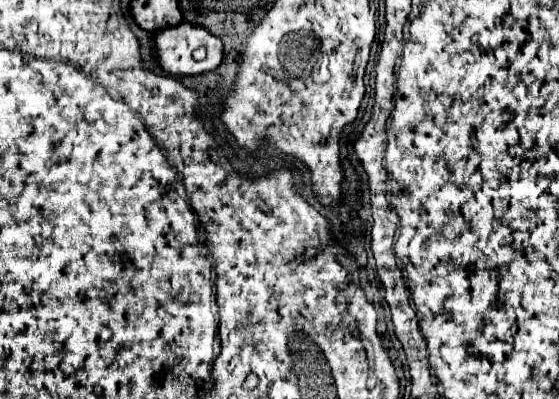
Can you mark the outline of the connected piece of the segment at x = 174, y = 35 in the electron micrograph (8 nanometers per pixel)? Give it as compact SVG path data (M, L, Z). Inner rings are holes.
M180 22L178 26L164 28L164 30L154 34L154 42L156 42L156 54L158 54L158 60L160 60L160 66L170 74L202 74L202 72L210 72L210 70L216 70L224 60L224 44L222 44L222 40L218 36L214 36L210 30L206 30L204 26L198 26L198 24ZM200 46L206 48L206 58L202 62L196 62L192 58L192 52L196 48L200 48Z

